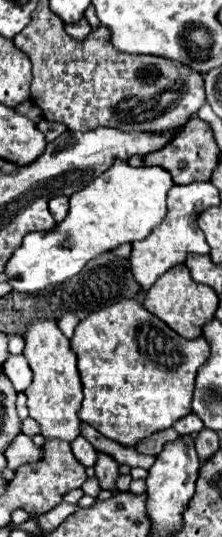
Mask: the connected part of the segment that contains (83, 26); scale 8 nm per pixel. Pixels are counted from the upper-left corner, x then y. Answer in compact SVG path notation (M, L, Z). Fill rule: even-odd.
M82 19L82 21L78 21L76 25L66 25L66 33L72 37L72 39L82 39L84 41L84 37L88 37L88 33L90 33L90 25L88 25L88 21L86 19Z

